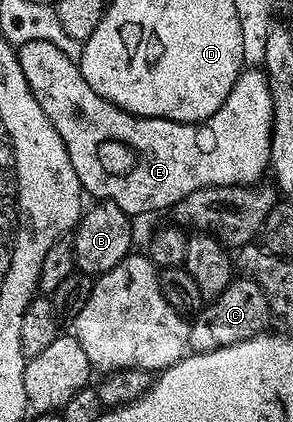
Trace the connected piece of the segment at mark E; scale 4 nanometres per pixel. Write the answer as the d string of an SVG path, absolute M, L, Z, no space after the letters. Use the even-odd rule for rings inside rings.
M23 42L16 49L16 58L34 99L38 99L38 107L42 107L46 119L54 123L54 131L58 131L58 135L62 135L62 143L66 143L81 190L96 201L114 203L129 215L152 213L155 209L168 211L183 197L190 195L190 191L215 185L255 185L263 178L260 177L263 173L269 172L272 96L268 77L259 68L248 67L241 72L230 95L226 95L226 103L222 103L210 119L185 123L157 117L136 117L102 99L102 95L86 83L79 64L68 59L53 43Z

